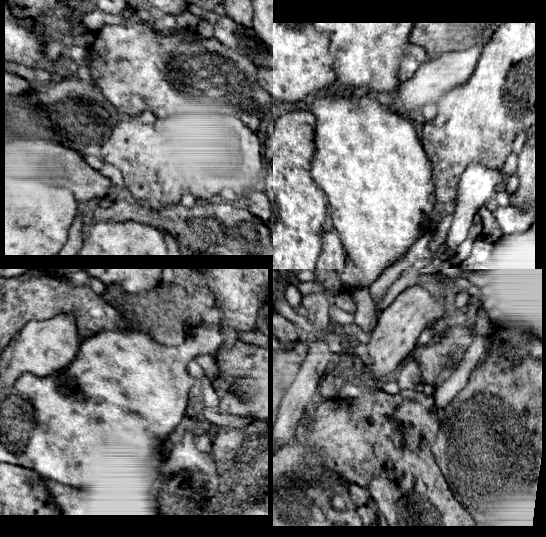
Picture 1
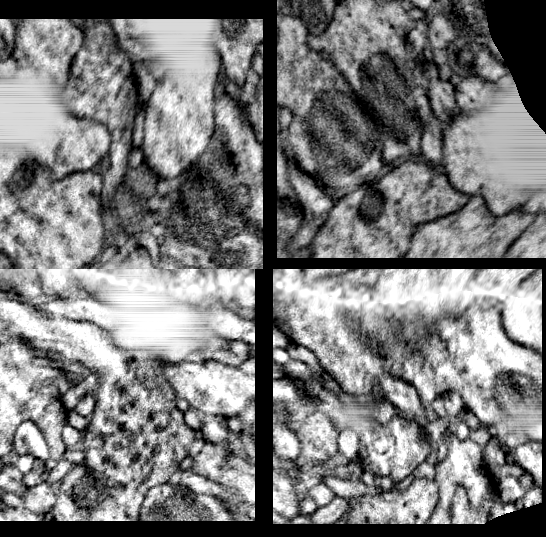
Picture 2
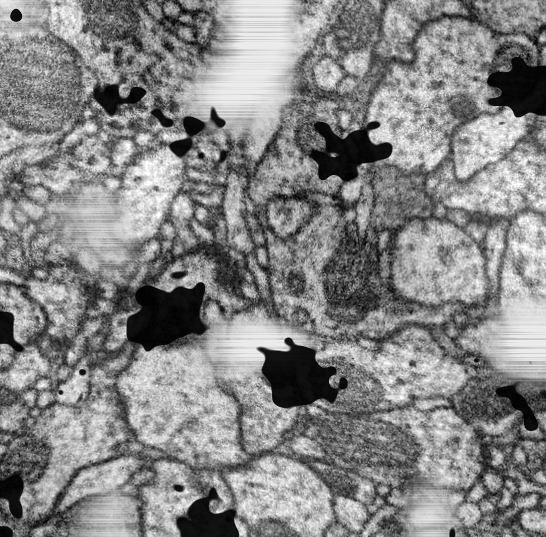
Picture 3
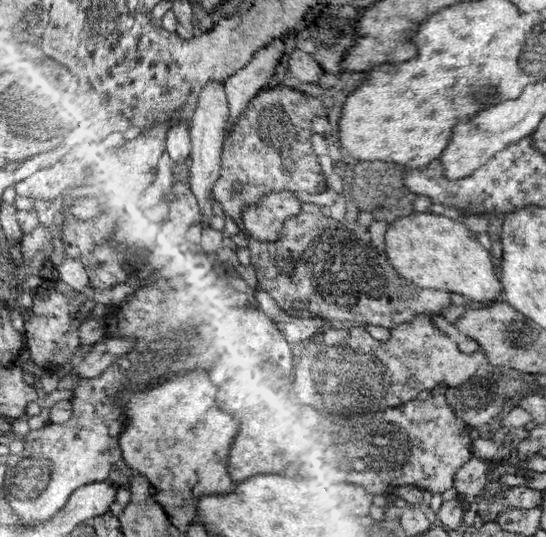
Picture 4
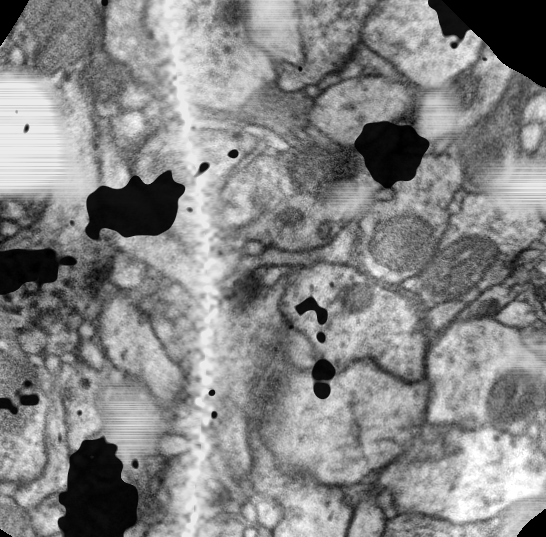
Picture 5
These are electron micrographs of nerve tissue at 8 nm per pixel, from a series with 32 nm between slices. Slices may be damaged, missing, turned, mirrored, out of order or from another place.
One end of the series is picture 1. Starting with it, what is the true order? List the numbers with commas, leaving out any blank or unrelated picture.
1, 3, 5, 4, 2

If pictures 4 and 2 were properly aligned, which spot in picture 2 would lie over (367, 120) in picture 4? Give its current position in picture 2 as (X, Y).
(68, 250)

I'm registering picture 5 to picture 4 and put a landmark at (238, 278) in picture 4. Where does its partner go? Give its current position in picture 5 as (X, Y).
(267, 270)

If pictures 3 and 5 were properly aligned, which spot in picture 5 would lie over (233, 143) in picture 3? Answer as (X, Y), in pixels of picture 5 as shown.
(135, 248)

